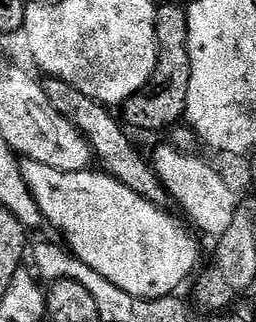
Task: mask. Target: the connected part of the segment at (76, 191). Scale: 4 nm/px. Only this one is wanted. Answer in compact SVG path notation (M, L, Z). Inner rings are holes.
M24 160L23 178L43 212L43 220L52 225L65 242L76 260L87 265L109 283L121 287L130 297L158 299L176 292L175 288L190 275L199 261L199 245L183 230L183 225L175 217L167 217L167 213L154 201L146 201L141 195L131 193L116 177L102 171L85 173L62 173L53 171L53 167L45 167L36 161Z

